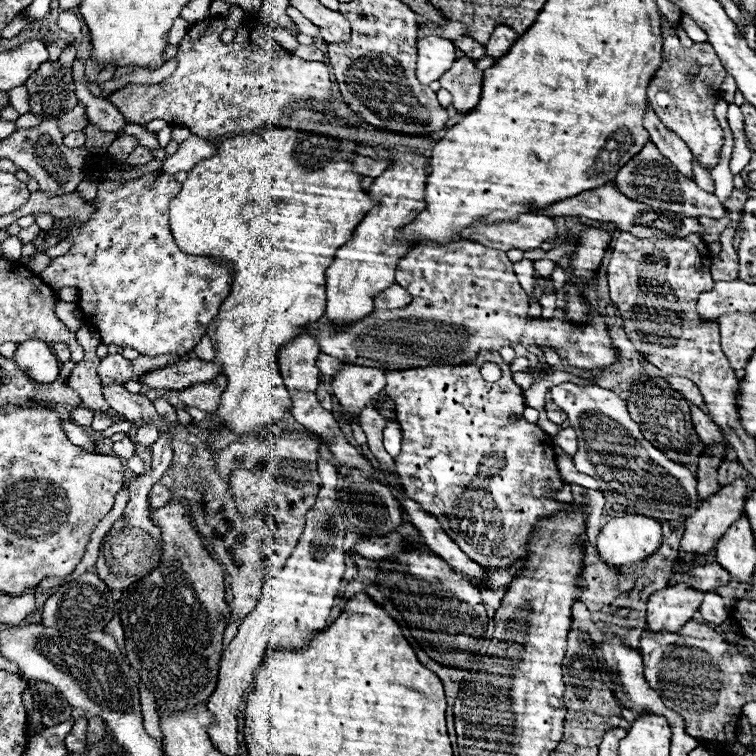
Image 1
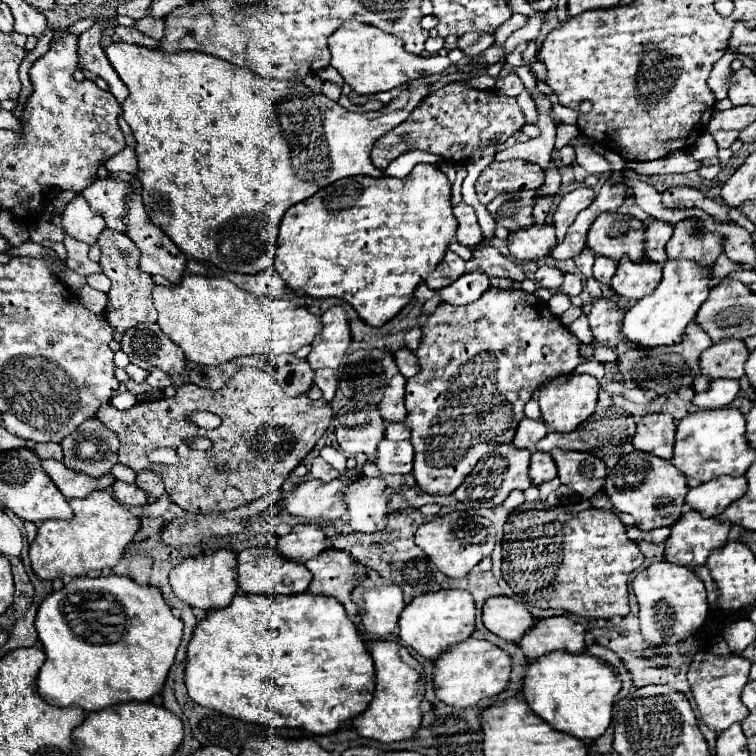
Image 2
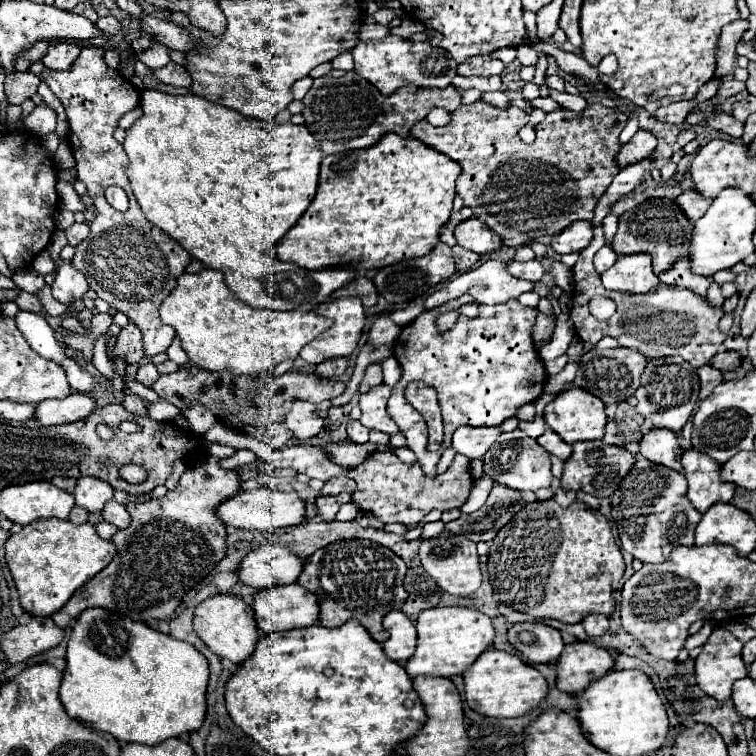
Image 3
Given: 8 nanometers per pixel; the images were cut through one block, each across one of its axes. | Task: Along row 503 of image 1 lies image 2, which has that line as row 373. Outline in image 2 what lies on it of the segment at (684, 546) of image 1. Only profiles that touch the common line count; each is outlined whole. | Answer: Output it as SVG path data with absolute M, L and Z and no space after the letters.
M724 338L718 344L712 344L700 354L702 374L708 378L734 378L744 376L744 362L748 358L748 348L744 340Z

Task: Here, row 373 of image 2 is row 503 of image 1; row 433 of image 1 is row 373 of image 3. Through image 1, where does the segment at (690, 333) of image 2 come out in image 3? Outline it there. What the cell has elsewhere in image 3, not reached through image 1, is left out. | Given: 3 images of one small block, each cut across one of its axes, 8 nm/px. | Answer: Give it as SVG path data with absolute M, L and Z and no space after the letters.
M614 348L614 350L590 350L580 358L578 374L574 378L574 384L578 388L588 390L590 394L598 396L602 402L620 402L636 392L640 386L640 374L646 366L646 356L642 356L636 350L630 348Z

